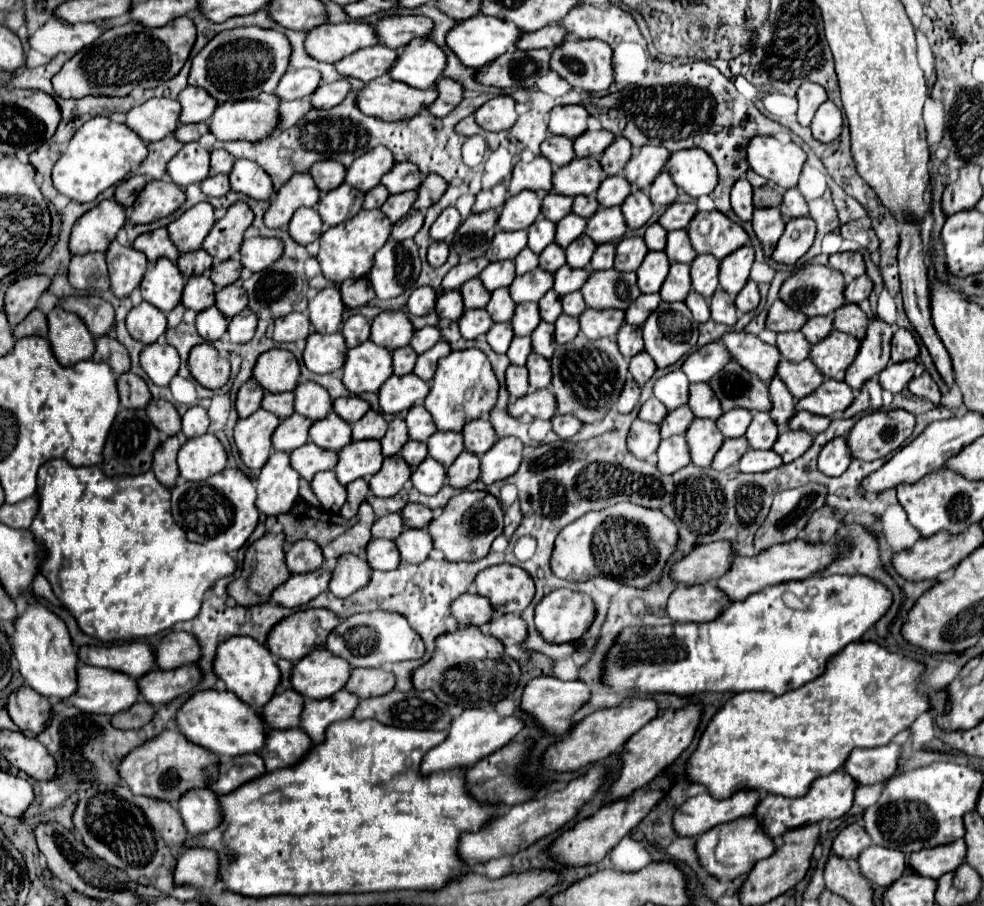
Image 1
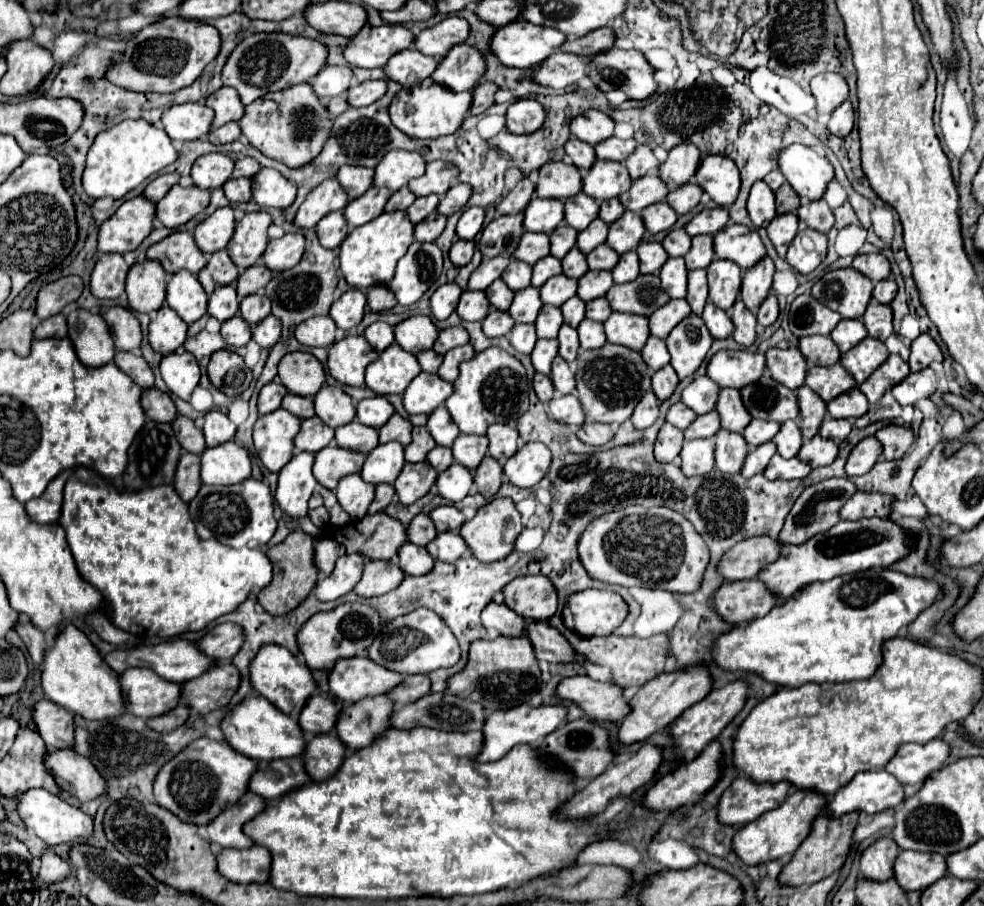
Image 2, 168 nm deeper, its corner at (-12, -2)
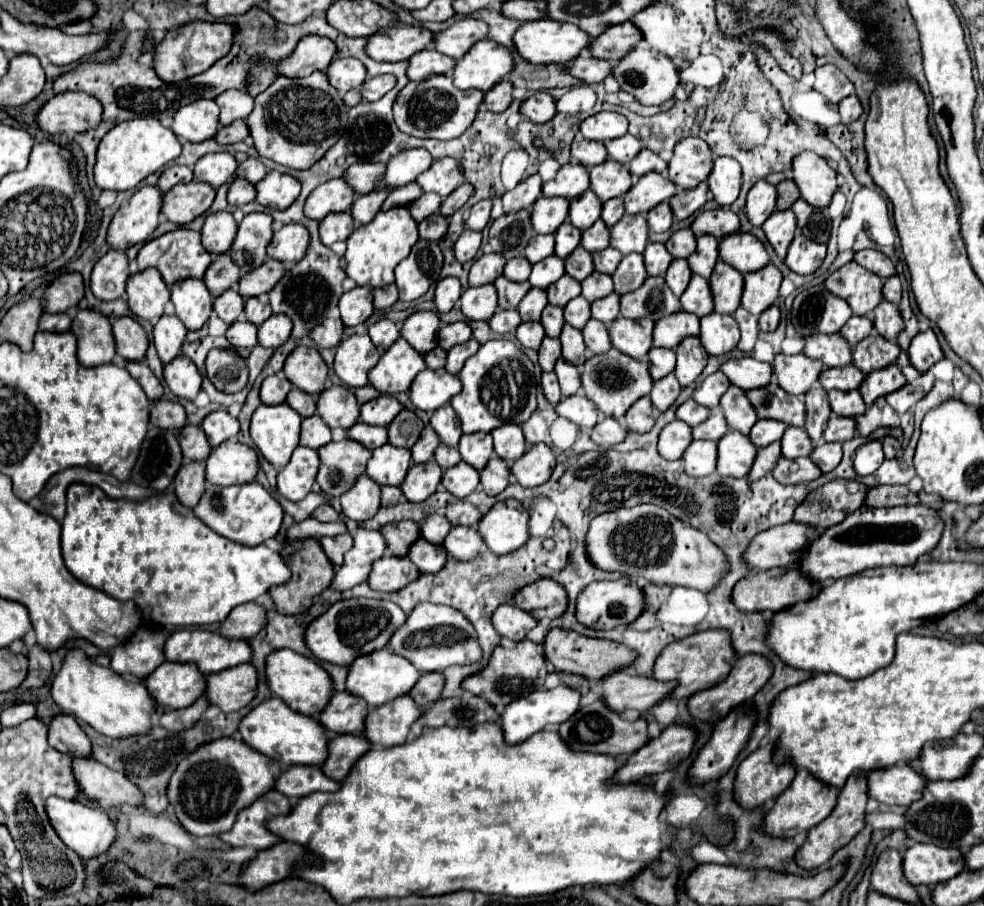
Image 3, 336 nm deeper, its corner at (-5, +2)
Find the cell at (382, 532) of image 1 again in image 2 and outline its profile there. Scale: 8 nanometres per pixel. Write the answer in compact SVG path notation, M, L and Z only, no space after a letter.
M416 514L416 518L406 528L408 528L408 542L416 546L426 546L438 534L432 520L426 514Z

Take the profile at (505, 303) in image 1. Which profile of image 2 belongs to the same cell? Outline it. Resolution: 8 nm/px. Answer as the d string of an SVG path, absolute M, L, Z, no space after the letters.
M528 286L520 292L516 292L516 298L512 300L512 306L508 308L508 314L512 316L514 322L534 324L540 308L542 308L542 302L540 302L540 296L538 296L538 288Z

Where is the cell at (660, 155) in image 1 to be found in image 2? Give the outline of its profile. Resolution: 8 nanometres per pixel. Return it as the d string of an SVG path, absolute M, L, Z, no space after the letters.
M680 144L680 146L674 146L670 152L668 152L668 160L660 164L658 168L658 176L660 180L670 188L674 190L676 186L682 186L686 184L696 168L698 168L698 162L700 162L700 150L692 144Z

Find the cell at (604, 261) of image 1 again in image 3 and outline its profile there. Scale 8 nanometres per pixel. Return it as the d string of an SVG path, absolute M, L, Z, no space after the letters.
M641 254L623 256L619 268L613 274L615 292L617 294L633 292L637 290L637 286L641 286L641 282L645 282L645 278L647 278L647 270L643 264L643 256Z

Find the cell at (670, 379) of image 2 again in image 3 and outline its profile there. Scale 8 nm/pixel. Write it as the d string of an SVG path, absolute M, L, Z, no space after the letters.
M669 374L669 376L665 376L653 384L653 390L649 396L653 400L653 406L659 412L665 412L677 400L679 392L681 392L681 384L677 382L675 374Z

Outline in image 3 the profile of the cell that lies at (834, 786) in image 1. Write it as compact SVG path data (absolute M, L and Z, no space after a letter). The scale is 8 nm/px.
M891 766L879 772L873 772L869 778L869 796L877 798L887 806L911 806L921 798L927 778L917 774L911 766Z

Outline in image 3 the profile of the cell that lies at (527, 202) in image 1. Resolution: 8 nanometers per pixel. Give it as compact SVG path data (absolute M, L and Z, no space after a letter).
M541 196L531 214L531 222L537 234L553 234L561 222L569 216L569 200L567 198L545 198Z

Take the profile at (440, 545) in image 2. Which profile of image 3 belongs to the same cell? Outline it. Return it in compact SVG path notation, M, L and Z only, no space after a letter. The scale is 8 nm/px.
M455 526L449 532L449 536L445 538L445 542L443 542L447 554L457 558L457 560L473 560L473 558L477 558L477 552L481 552L483 544L485 542L477 534L477 530L467 528L467 526Z

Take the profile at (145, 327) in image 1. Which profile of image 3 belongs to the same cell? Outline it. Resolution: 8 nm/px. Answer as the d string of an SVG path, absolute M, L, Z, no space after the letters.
M165 314L157 320L155 330L153 330L153 340L155 340L155 348L157 348L157 354L163 364L171 362L181 352L187 332L189 330L177 316Z

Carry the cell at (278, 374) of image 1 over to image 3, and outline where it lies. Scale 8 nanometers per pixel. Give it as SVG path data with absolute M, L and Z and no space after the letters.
M297 346L293 354L285 360L283 372L299 390L307 394L321 394L325 390L329 368L317 348Z

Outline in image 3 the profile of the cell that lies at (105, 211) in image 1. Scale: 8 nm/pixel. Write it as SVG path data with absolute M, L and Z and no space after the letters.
M143 186L127 206L121 206L107 232L111 248L127 250L137 242L147 242L159 226L161 202L163 194L157 186Z

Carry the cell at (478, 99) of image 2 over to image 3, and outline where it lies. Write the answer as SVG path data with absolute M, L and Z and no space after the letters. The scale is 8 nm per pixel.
M509 80L499 82L485 94L485 106L491 112L503 112L513 102L513 84Z

